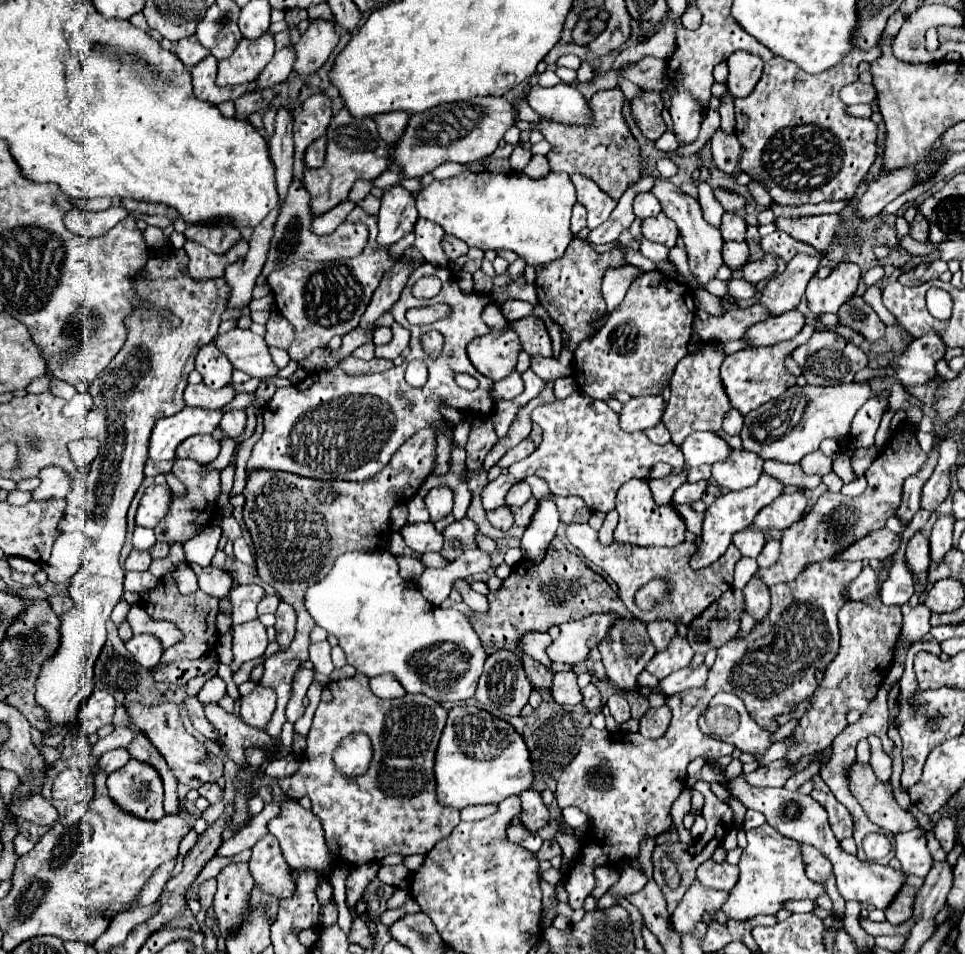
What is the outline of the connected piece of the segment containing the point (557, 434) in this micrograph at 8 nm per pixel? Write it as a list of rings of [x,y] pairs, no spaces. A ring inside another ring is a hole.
[[[574,390],[568,398],[544,404],[532,412],[532,420],[542,426],[544,438],[540,448],[508,468],[508,474],[500,474],[482,492],[484,510],[496,510],[504,506],[504,498],[512,484],[526,476],[544,478],[550,492],[556,496],[580,496],[592,512],[614,510],[614,498],[618,488],[630,478],[648,480],[650,470],[658,462],[668,462],[674,468],[684,466],[678,446],[656,446],[644,432],[622,432],[618,428],[618,414],[608,408],[604,400],[594,400],[582,390]]]

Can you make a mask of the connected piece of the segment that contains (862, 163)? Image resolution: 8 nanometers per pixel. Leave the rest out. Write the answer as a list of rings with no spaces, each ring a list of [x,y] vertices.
[[[854,48],[842,58],[842,64],[836,64],[820,74],[806,74],[794,62],[776,56],[764,64],[762,78],[752,94],[748,98],[734,100],[736,136],[744,150],[740,154],[738,166],[752,180],[764,186],[776,204],[818,204],[824,200],[836,202],[852,198],[876,158],[876,124],[872,120],[848,116],[844,112],[846,106],[842,100],[838,100],[838,90],[858,80],[858,64],[862,60],[872,62],[876,56],[880,56],[876,48],[870,52],[856,52]]]

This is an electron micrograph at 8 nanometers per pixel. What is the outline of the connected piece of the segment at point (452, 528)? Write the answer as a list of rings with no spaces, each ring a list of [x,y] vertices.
[[[462,518],[446,526],[442,530],[442,536],[444,536],[444,546],[440,550],[442,558],[450,562],[456,556],[460,556],[466,548],[476,548],[476,540],[474,540],[476,532],[478,528],[470,518]]]

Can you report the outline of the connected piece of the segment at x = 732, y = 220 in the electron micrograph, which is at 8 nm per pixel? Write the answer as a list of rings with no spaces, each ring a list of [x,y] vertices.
[[[726,212],[722,216],[722,224],[720,224],[720,234],[724,240],[736,240],[742,242],[744,234],[746,234],[746,220],[734,212]]]

